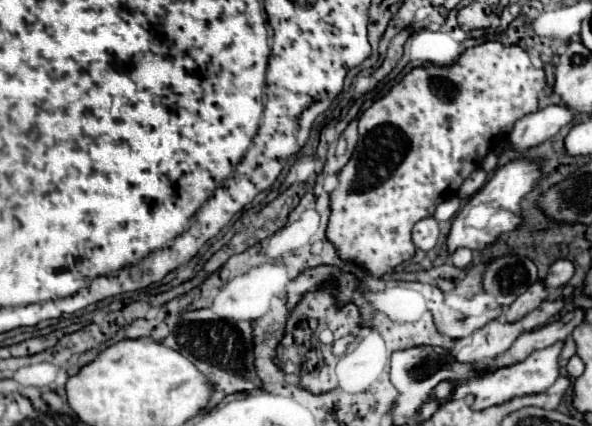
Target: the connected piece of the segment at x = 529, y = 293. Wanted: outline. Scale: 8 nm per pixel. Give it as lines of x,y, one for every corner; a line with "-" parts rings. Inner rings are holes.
539,281
533,287
529,287
513,305
509,305
509,309
505,313
505,321
507,323
515,323
515,321
523,319
527,313
531,313
533,309
537,309
545,299
547,299
547,289

